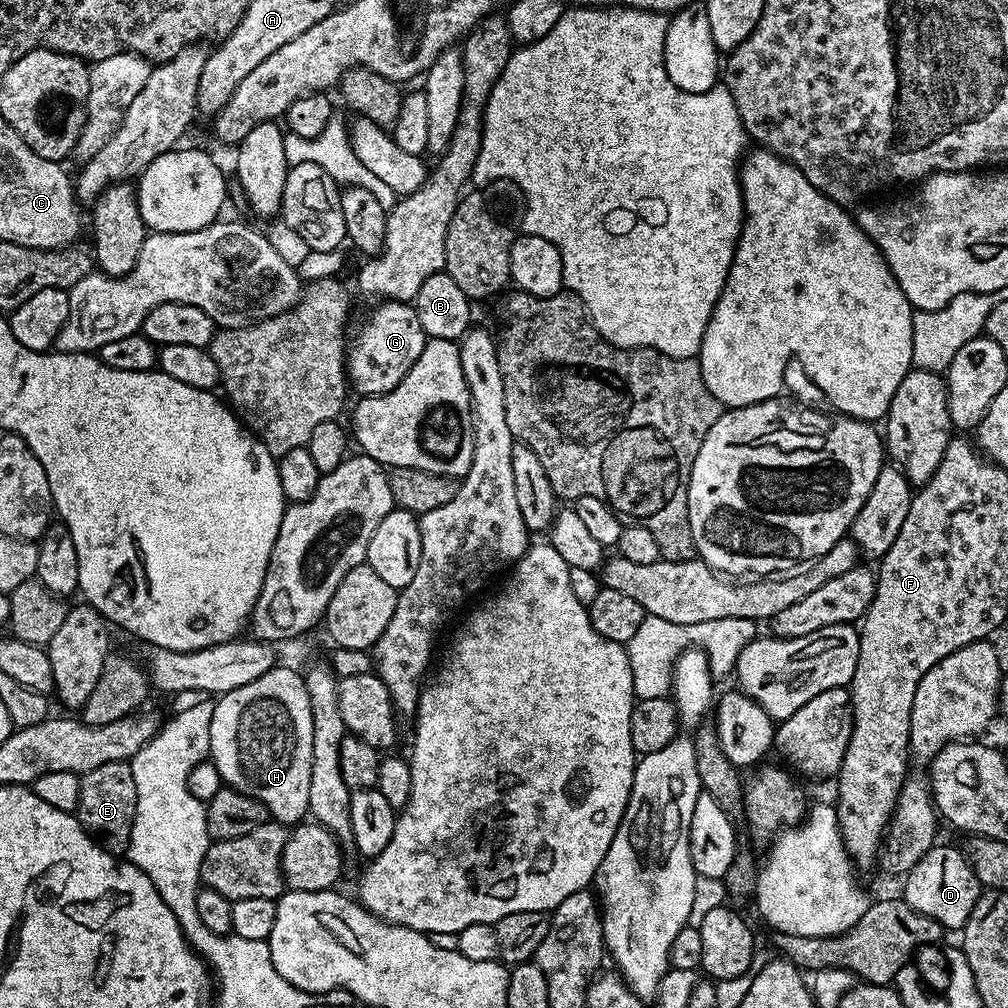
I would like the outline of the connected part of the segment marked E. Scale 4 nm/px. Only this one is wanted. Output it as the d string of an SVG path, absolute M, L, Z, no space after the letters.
M106 762L106 766L98 766L98 770L80 776L80 793L74 815L84 831L107 852L127 853L135 813L136 787L131 763Z

